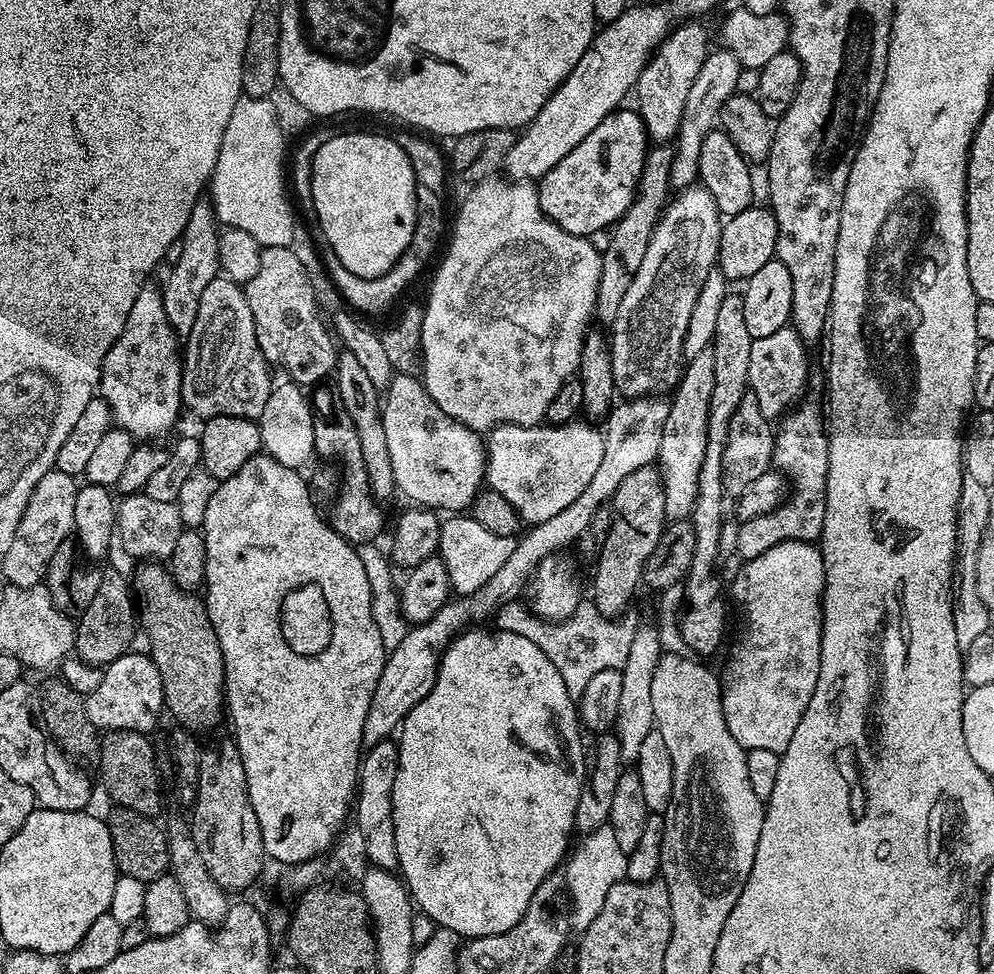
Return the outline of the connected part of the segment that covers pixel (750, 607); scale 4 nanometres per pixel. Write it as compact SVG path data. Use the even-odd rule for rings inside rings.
M791 540L778 546L770 546L766 554L758 554L758 558L745 560L739 565L740 573L732 580L732 596L744 615L744 633L736 644L736 649L728 656L728 665L722 671L720 697L722 698L722 714L726 718L726 726L730 726L730 734L746 750L774 750L781 753L790 746L790 738L794 738L794 729L802 722L802 714L806 714L806 706L810 706L810 698L814 694L814 686L818 682L818 666L820 665L820 647L822 646L822 618L824 617L824 559L819 547L807 540Z

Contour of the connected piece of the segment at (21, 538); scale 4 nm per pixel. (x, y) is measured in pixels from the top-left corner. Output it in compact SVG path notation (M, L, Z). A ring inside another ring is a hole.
M50 471L38 486L34 486L34 494L30 494L30 502L26 502L26 510L22 514L22 522L18 522L18 530L14 540L10 542L10 550L6 550L6 562L2 572L13 588L29 588L41 583L48 575L48 563L64 540L74 532L74 498L78 487L77 477Z

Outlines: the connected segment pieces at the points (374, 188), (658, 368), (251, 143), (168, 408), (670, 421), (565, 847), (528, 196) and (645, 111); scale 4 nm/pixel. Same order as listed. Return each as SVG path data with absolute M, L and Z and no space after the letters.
M337 131L330 142L322 142L318 154L314 154L312 163L312 203L311 211L316 211L316 220L324 231L324 240L332 247L332 252L337 256L339 267L346 269L350 274L358 274L358 278L378 278L390 271L396 265L398 258L410 246L410 238L416 229L416 190L417 182L414 178L414 170L410 166L410 158L402 154L402 146L391 135L375 136L372 132L339 132Z
M703 186L683 189L660 214L642 267L622 298L618 318L610 326L612 369L617 393L624 398L651 396L677 375L684 355L686 326L702 282L717 267L722 215Z
M241 95L239 102L234 106L234 114L230 114L230 122L226 126L226 134L222 134L222 146L218 150L218 162L212 171L210 181L210 203L212 209L216 212L216 219L225 229L237 228L238 230L246 230L249 241L260 243L261 249L265 248L286 248L293 243L292 239L296 236L296 220L292 217L292 204L288 201L288 192L284 189L284 172L286 176L286 160L284 164L284 132L276 124L268 124L272 120L272 112L267 108L263 99L255 96Z
M146 286L138 294L134 302L134 310L130 310L130 318L126 318L126 326L122 334L114 342L100 368L99 395L112 411L115 427L126 430L136 442L156 442L171 430L176 419L182 413L180 398L180 370L182 367L182 348L178 343L176 331L170 326L170 318L166 318L166 306L162 306L163 291L159 287Z
M712 351L694 354L694 358L683 365L679 380L676 393L670 396L670 414L666 414L666 426L662 426L662 446L658 457L660 481L664 487L664 515L669 521L691 517L698 498L698 470L702 470L702 458L706 456L710 393L714 390Z
M473 626L461 632L460 635L449 644L448 649L445 650L443 656L440 657L440 667L436 669L436 681L430 690L430 694L426 694L426 698L422 698L422 702L418 702L418 706L414 706L414 710L410 710L410 714L406 714L404 723L401 724L398 729L398 743L400 745L400 753L398 754L398 778L394 778L394 790L392 791L394 842L398 846L397 862L399 864L399 875L406 885L415 907L419 909L419 911L425 912L436 926L448 928L452 932L455 932L457 937L460 938L475 938L478 936L502 934L506 930L510 930L523 918L524 913L528 910L529 902L532 901L534 890L538 890L540 883L552 872L557 871L559 864L556 863L558 863L560 859L561 863L569 851L570 843L568 844L568 835L573 835L576 826L574 822L574 810L578 810L580 792L584 789L584 754L586 751L586 740L580 737L582 725L580 720L577 719L578 712L574 707L574 697L566 690L566 682L562 682L562 674L558 674L558 669L554 666L554 662L550 662L550 658L546 658L546 654L542 654L542 650L538 650L538 646L534 646L534 642L530 642L530 638L522 638L522 634L501 632L499 630L487 632L486 629L487 627L484 626Z
M489 178L475 185L472 192L460 204L460 213L456 216L456 225L451 225L450 239L447 241L448 253L432 280L432 289L428 292L428 304L423 305L424 321L422 322L421 354L422 379L424 389L442 406L450 418L462 422L475 432L484 434L500 424L517 424L530 427L539 425L544 420L546 406L554 402L554 394L562 390L562 382L573 379L577 375L582 354L582 342L590 331L596 311L596 295L598 294L598 278L602 270L600 261L601 249L592 245L587 236L575 236L562 226L558 226L542 210L536 193L537 185L532 182L509 182L504 178Z
M684 22L672 29L668 37L653 52L648 64L642 70L634 89L635 107L644 120L644 128L649 137L656 142L675 141L680 131L682 116L686 110L686 98L690 95L690 86L702 70L702 62L708 56L708 32L700 22Z

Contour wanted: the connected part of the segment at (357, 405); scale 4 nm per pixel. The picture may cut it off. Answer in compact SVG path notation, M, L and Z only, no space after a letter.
M341 351L336 358L334 373L334 391L338 397L339 407L344 408L343 415L356 428L358 442L362 446L362 462L366 466L366 474L370 482L372 495L377 498L388 496L397 491L394 482L394 465L390 463L390 450L386 447L386 430L382 426L382 392L370 382L366 369L358 363L354 354Z

